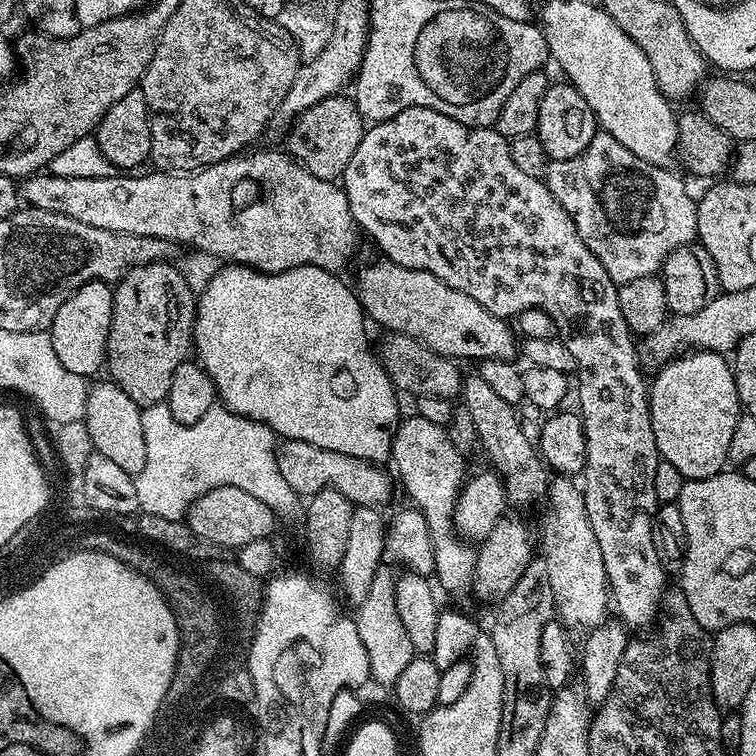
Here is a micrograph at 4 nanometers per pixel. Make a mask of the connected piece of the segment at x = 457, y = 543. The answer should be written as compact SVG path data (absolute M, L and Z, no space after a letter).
M415 414L410 418L401 419L397 429L396 437L392 443L391 463L396 463L396 468L400 471L400 480L404 483L404 488L408 491L411 503L426 518L426 526L430 526L430 538L432 539L432 549L434 550L435 579L440 579L439 587L445 588L448 592L460 592L464 588L464 583L471 581L476 575L476 553L477 549L469 541L457 536L456 525L452 522L452 515L456 509L456 498L460 495L460 489L466 479L464 472L465 457L461 456L458 450L454 450L454 442L450 442L447 431L441 425L434 422L426 422L426 418Z

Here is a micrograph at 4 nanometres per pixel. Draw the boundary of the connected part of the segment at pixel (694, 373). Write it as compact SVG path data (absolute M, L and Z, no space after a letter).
M695 350L676 357L675 360L668 361L659 369L660 372L656 376L656 381L651 381L650 391L648 393L648 405L650 406L650 422L654 430L654 442L656 449L660 452L660 459L670 462L670 466L674 466L674 470L678 470L678 474L682 474L685 480L705 480L711 476L717 476L718 473L725 471L728 464L728 451L730 450L730 437L734 434L734 425L737 424L738 418L742 415L740 399L738 398L738 390L736 389L736 377L734 368L731 363L728 364L723 355L719 352L697 352Z

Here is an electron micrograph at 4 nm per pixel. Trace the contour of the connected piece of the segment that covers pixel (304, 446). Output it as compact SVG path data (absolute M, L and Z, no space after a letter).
M284 440L277 447L276 457L278 458L278 470L282 470L282 478L286 478L290 490L294 490L297 497L311 498L323 488L333 488L346 494L346 498L354 506L384 506L384 503L392 496L391 478L383 472L385 469L381 465L371 464L368 460L350 458L350 454L338 454L334 450L322 450L322 446L310 446L310 442L301 440Z

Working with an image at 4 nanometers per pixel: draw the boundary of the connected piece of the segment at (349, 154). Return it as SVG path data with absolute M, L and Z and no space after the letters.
M347 95L331 96L318 106L310 106L300 117L293 120L287 129L287 151L292 159L303 164L310 174L323 180L333 182L343 177L346 166L350 166L350 158L354 158L354 150L358 150L358 142L362 142L366 131L366 121L358 110L355 99Z

